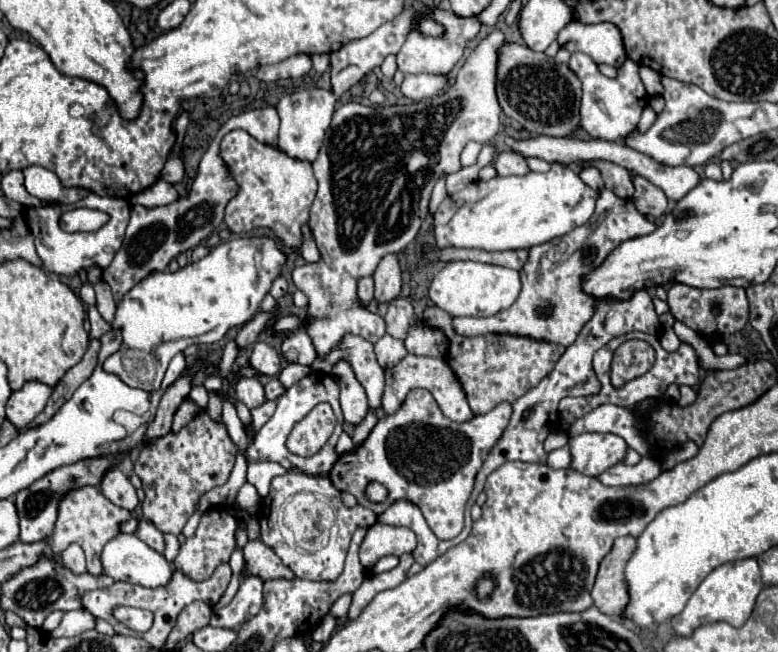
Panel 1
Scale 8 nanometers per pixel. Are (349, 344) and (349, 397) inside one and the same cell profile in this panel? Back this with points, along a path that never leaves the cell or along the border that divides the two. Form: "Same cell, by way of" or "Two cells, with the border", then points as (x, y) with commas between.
Two cells, with the border (332, 374), (332, 369), (340, 361), (345, 361), (350, 365), (356, 379), (360, 382), (368, 396), (369, 410)

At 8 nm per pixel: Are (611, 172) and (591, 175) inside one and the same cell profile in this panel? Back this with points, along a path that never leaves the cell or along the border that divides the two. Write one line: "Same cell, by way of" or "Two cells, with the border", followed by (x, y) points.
Two cells, with the border (584, 165), (593, 165), (600, 170), (600, 173), (603, 177), (605, 188)

